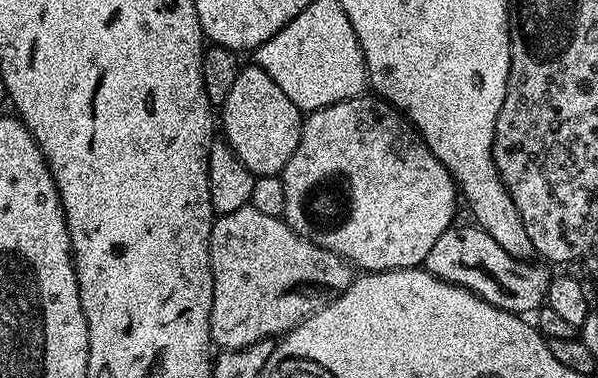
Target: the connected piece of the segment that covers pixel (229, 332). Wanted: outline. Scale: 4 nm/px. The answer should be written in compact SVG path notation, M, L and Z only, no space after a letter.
M250 204L212 220L211 274L211 339L220 350L226 351L244 349L296 329L306 317L312 317L317 310L324 309L330 301L334 301L351 286L353 266L350 261L338 257L333 251L325 251L325 247L317 247L304 237L298 237L282 217L264 215Z

